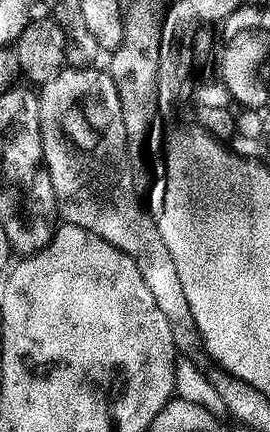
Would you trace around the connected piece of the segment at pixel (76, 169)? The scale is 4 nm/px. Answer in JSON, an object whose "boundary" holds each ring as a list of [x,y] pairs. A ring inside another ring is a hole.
{"boundary":[[[64,68],[53,80],[42,83],[38,91],[43,162],[47,165],[49,180],[53,180],[58,217],[68,226],[85,228],[93,232],[93,236],[101,236],[101,240],[113,244],[113,248],[129,255],[133,264],[137,264],[137,272],[141,272],[141,280],[145,280],[149,292],[153,292],[157,308],[165,312],[165,320],[169,322],[169,328],[173,332],[176,351],[183,356],[195,356],[195,353],[200,353],[201,343],[193,324],[193,316],[189,312],[189,300],[185,300],[181,280],[177,277],[177,267],[173,265],[173,256],[165,245],[165,236],[161,236],[156,215],[144,205],[140,195],[139,198],[135,195],[134,180],[123,178],[123,161],[126,160],[127,154],[129,155],[129,147],[125,116],[121,112],[121,96],[117,96],[117,88],[110,73],[106,69],[99,69]]]}

